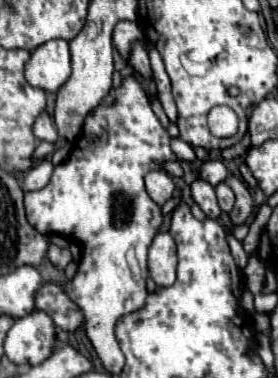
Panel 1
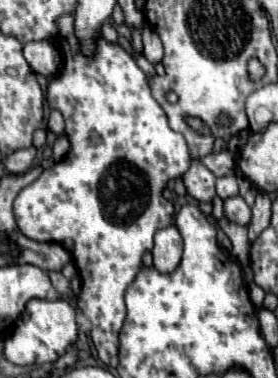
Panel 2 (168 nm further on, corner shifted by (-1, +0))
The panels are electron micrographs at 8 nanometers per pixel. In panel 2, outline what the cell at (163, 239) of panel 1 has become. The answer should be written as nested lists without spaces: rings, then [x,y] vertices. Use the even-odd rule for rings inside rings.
[[[173,224],[155,232],[155,246],[151,254],[153,254],[153,266],[161,274],[169,274],[179,266],[181,252],[183,252],[183,240]]]

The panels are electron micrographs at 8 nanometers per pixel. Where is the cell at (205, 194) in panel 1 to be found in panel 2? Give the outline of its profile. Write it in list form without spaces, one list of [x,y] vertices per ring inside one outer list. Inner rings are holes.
[[[193,160],[191,168],[183,174],[187,194],[193,196],[199,202],[211,202],[217,192],[215,192],[215,176],[211,170],[207,170],[201,162]]]

